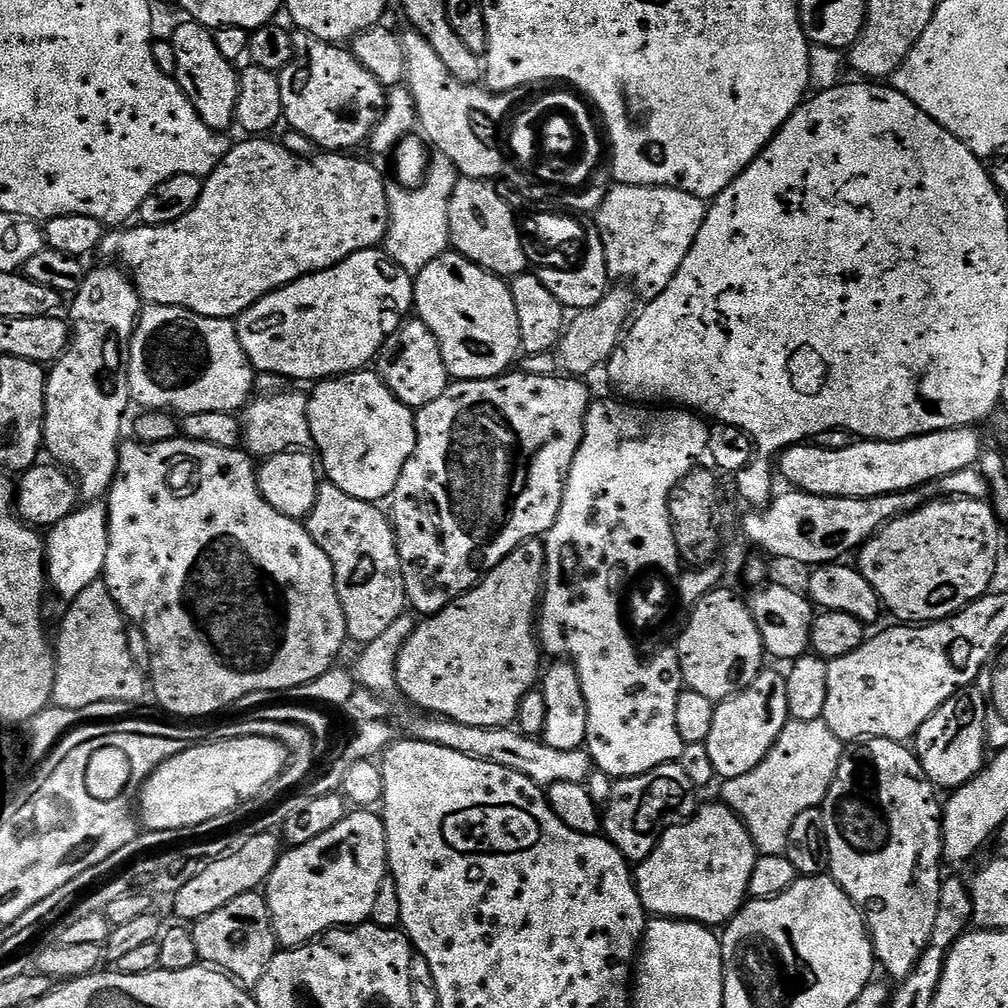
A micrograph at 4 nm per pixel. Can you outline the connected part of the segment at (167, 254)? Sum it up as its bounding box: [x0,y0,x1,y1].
[99,138,388,320]

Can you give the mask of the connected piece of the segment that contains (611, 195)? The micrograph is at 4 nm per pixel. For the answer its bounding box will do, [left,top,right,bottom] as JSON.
[594,183,708,301]

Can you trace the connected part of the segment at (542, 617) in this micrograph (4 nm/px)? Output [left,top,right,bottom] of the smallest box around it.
[536,399,709,778]

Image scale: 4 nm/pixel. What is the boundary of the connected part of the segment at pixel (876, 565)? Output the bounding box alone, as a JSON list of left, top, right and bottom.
[858,498,1001,626]

